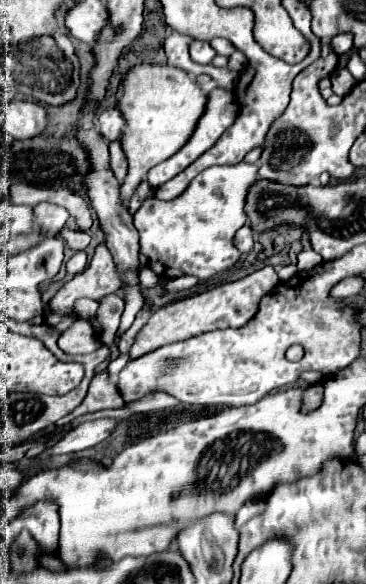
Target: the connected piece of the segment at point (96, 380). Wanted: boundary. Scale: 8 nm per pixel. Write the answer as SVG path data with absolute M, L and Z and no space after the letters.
M104 370L95 374L89 385L87 395L80 406L75 408L68 416L61 418L56 425L63 426L88 412L121 408L124 404L117 384L110 378L107 370Z

